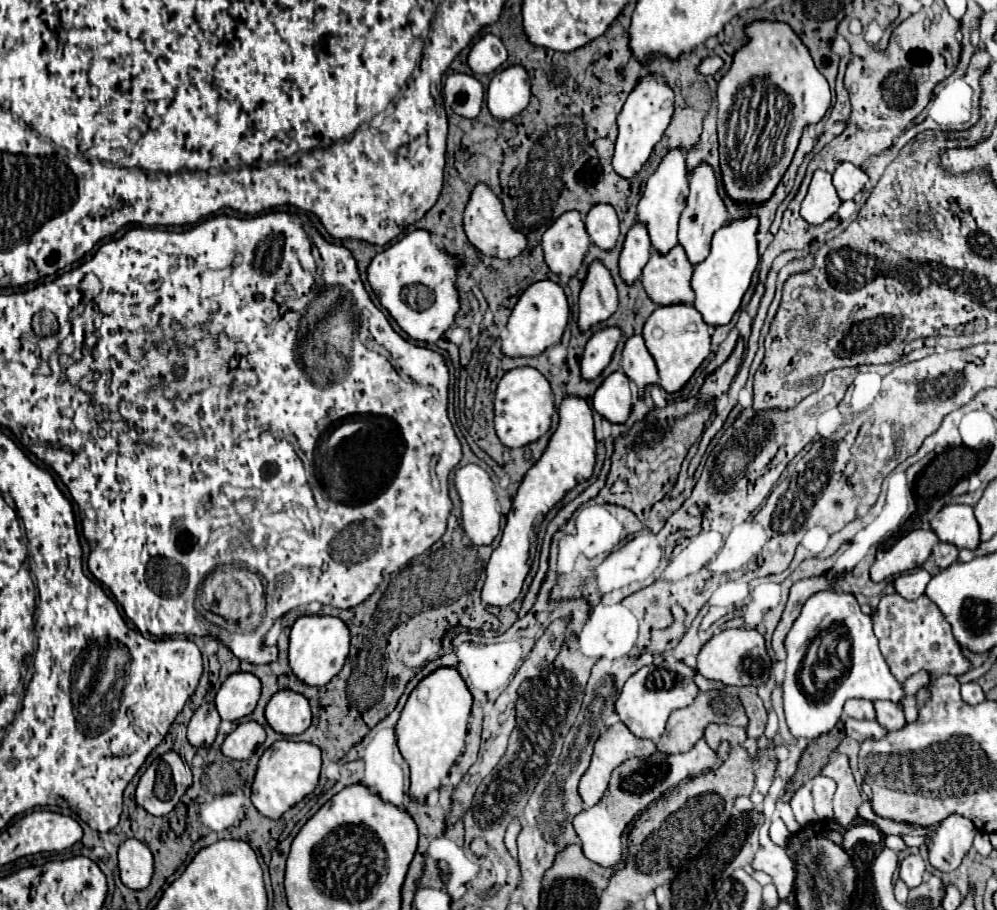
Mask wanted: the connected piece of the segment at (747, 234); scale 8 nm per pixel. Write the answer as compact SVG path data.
M749 216L743 220L733 220L715 232L711 242L711 254L705 262L697 264L691 278L691 288L695 292L695 310L703 316L703 322L709 326L729 324L737 308L741 306L741 298L747 292L753 272L757 268L757 218Z

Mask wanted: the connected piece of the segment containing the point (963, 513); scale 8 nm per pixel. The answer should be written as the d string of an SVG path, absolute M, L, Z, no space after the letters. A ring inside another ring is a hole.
M953 504L939 510L931 520L931 528L941 542L949 542L957 548L977 550L981 544L979 524L973 516L973 508L965 504Z

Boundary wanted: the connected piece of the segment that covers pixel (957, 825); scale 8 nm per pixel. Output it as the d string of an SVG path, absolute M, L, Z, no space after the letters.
M963 816L945 818L931 840L929 864L941 872L955 870L971 850L975 834L977 828L973 828L971 820L965 820Z

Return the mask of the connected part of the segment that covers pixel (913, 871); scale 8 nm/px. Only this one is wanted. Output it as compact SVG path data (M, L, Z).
M907 856L899 866L899 878L907 884L907 888L915 888L923 882L925 862L921 856Z

